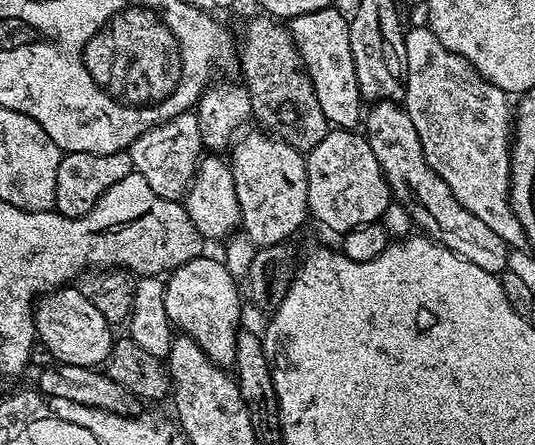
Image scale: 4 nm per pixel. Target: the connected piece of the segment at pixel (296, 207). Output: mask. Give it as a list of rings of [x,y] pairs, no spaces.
[[[252,128],[252,131],[241,133],[237,137],[234,145],[231,147],[230,165],[232,168],[232,175],[234,176],[234,192],[238,195],[238,208],[240,209],[240,226],[242,233],[245,234],[253,244],[259,248],[268,245],[278,245],[280,243],[287,243],[291,234],[303,224],[304,221],[309,221],[310,215],[308,212],[308,163],[305,155],[301,151],[295,150],[292,146],[286,144],[281,138],[273,138],[267,132],[261,132],[259,129]]]

